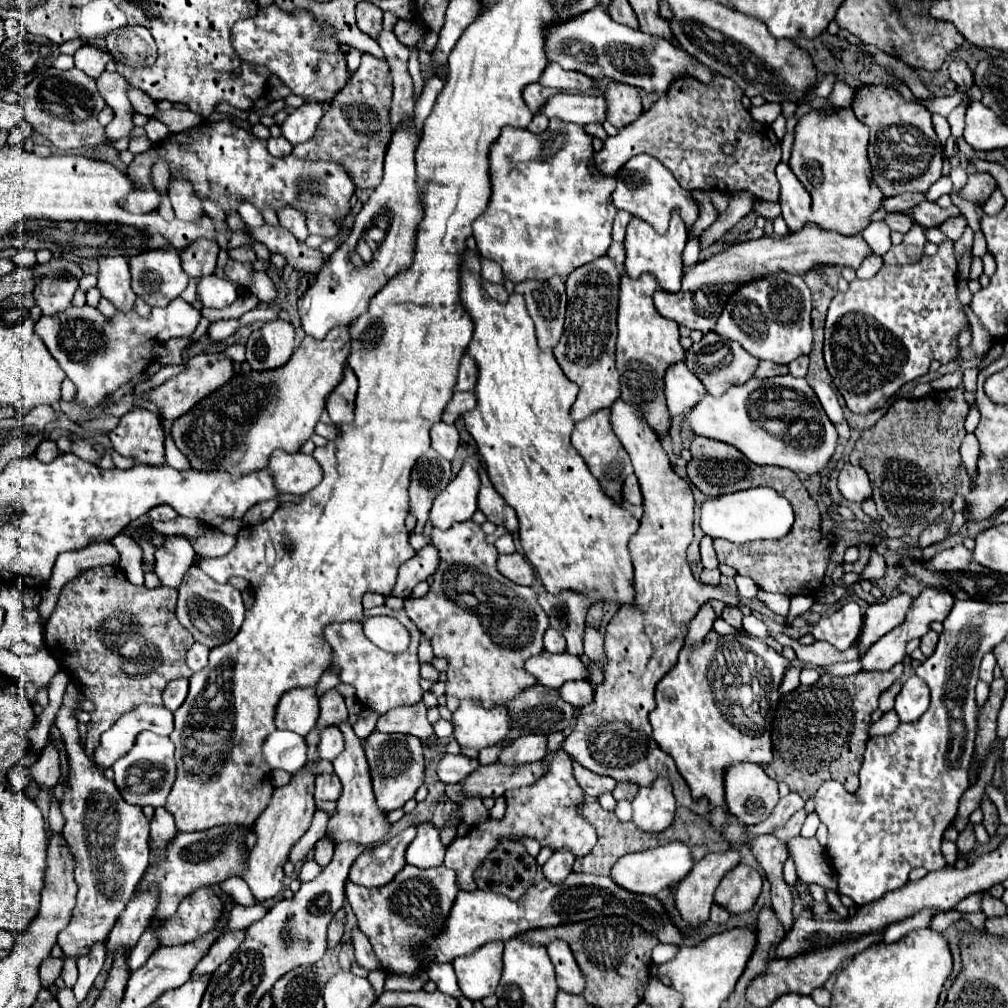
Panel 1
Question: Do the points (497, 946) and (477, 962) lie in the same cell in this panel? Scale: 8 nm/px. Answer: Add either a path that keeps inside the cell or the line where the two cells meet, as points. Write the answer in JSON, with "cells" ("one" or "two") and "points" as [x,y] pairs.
{"cells":"one","points":[[486,951]]}

